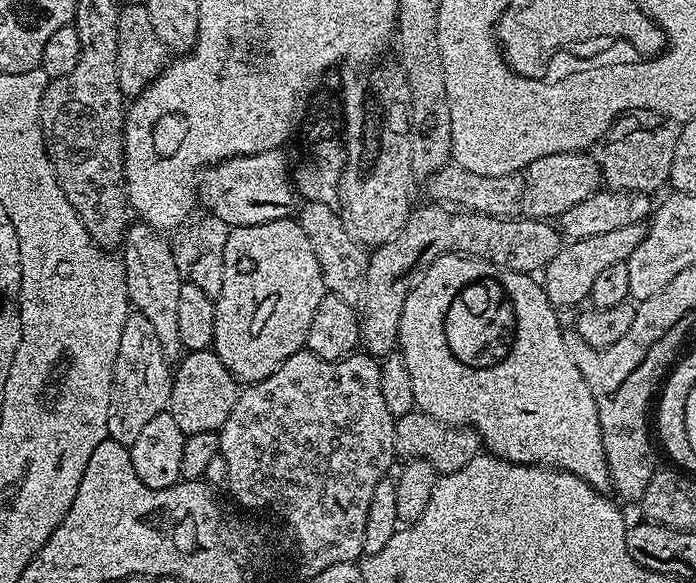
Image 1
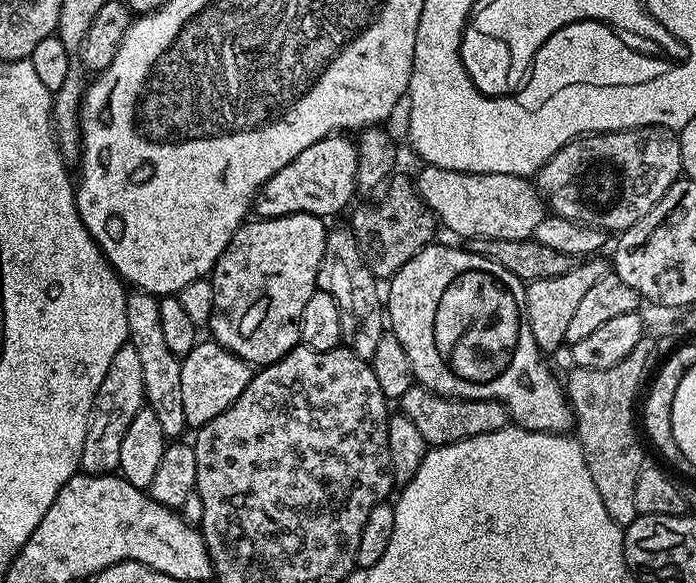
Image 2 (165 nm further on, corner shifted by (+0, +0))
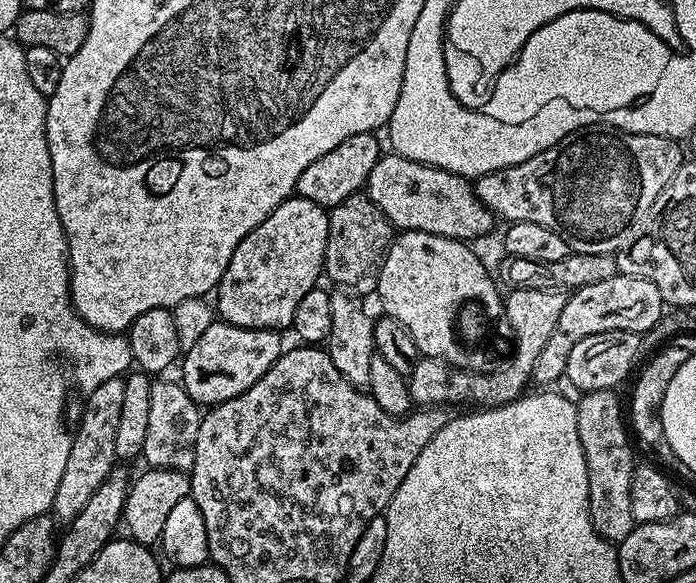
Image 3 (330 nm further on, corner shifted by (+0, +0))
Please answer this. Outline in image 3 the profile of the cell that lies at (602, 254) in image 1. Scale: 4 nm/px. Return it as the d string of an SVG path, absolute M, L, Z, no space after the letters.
M512 288L504 296L504 314L508 318L508 324L512 328L514 347L510 353L510 359L501 363L492 372L465 372L454 370L451 364L445 360L430 360L421 358L418 366L414 366L412 375L408 377L410 394L413 401L420 406L453 406L452 404L472 404L473 409L501 408L525 395L526 389L532 384L532 371L534 364L538 362L538 356L542 354L542 346L550 342L550 334L554 334L554 326L558 326L558 318L562 318L562 310L566 306L568 296L560 290L530 290L529 288Z

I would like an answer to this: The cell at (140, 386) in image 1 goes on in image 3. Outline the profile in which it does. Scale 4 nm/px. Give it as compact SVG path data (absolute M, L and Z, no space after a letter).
M120 376L102 382L102 386L87 393L84 413L80 416L80 425L74 428L70 459L66 461L66 471L58 482L58 491L54 493L51 515L61 525L67 526L90 502L90 494L106 482L118 461L114 450L114 437L118 435L118 418L122 415L122 401L126 386Z

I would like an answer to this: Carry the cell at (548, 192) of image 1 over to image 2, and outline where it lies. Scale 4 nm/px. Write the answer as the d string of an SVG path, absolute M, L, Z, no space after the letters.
M429 164L421 167L416 176L415 191L420 193L428 209L436 215L437 221L444 224L456 236L465 236L468 242L473 240L527 240L535 237L538 222L546 215L546 205L536 191L531 179L514 174L474 174L473 172L455 172L442 170Z

